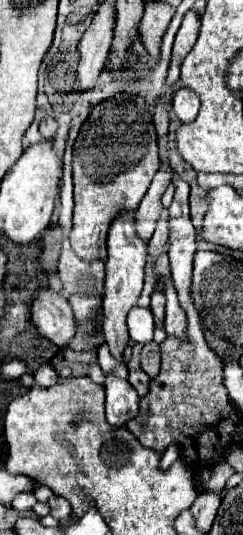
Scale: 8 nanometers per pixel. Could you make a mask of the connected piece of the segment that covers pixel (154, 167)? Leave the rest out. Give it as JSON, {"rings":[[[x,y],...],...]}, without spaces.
{"rings":[[[120,93],[114,99],[106,99],[100,105],[94,105],[84,121],[80,135],[74,143],[74,157],[72,157],[72,177],[74,177],[74,227],[70,233],[70,243],[74,251],[84,259],[104,259],[106,257],[106,231],[110,221],[122,211],[124,207],[138,207],[146,189],[160,169],[158,159],[158,145],[156,145],[156,131],[152,123],[150,107],[146,99],[140,95],[126,95]]]}

